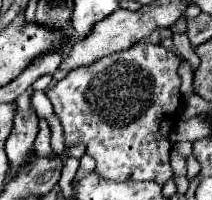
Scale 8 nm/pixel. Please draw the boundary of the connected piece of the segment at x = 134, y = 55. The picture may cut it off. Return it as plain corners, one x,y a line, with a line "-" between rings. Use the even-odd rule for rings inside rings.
138,42
130,50
110,54
90,66
70,70
64,80
46,92
64,128
66,146
84,142
88,146
88,154
96,160
96,172
106,180
154,180
158,184
166,184
172,176
168,134
172,132
176,110
182,104
178,64
180,58
164,46

